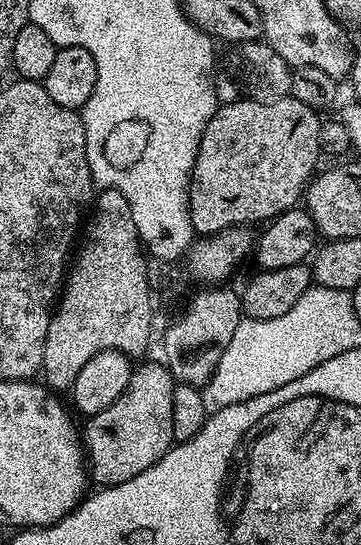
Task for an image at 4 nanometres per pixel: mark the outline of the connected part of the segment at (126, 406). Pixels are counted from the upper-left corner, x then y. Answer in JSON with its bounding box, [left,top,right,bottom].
[85,363,177,487]

